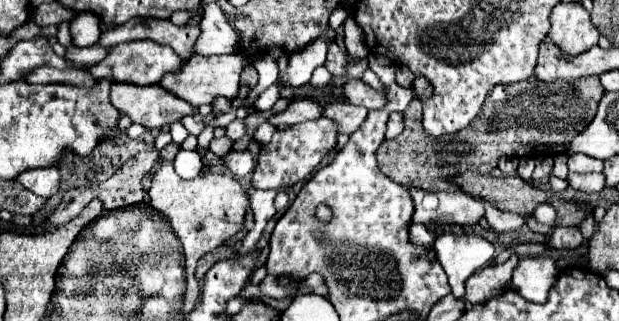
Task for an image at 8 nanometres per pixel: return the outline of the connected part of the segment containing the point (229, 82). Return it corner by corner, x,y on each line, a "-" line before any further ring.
237,51
230,55
212,55
212,57
194,55
190,59
182,59
182,73
170,73
170,77
164,77
160,85
164,89
170,89
170,93
174,93
176,97
190,101
190,105
212,103
212,99
218,95
234,99
238,93
240,73
248,63
252,63
252,59

